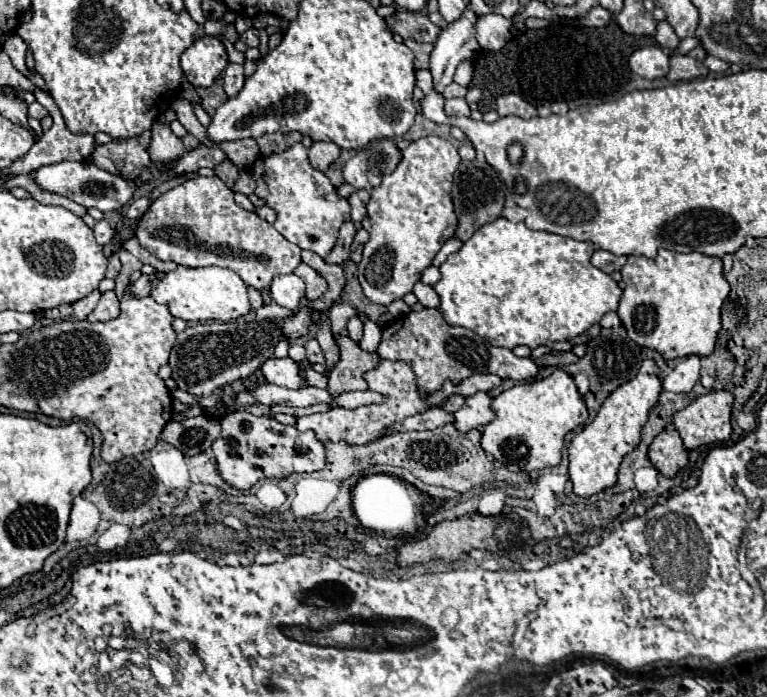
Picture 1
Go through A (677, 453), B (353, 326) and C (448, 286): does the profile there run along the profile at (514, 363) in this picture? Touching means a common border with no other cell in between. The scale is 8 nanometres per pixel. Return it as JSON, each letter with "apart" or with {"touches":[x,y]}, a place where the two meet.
{"A":"apart","B":"apart","C":{"touches":[472,331]}}

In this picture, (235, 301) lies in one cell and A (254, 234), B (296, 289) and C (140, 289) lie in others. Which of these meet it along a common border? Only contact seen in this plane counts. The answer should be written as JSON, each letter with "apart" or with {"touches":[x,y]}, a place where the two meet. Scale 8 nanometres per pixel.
{"A":{"touches":[217,266]},"B":"apart","C":{"touches":[152,286]}}

